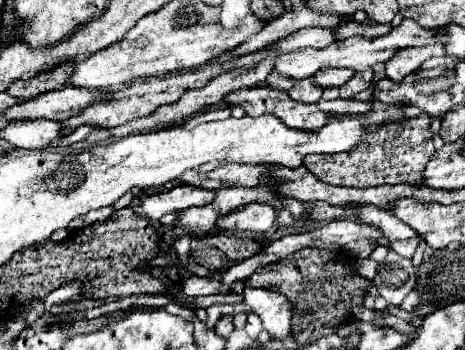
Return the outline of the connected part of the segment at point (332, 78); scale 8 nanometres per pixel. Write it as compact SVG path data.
M326 68L322 72L316 72L310 80L314 84L326 88L326 86L342 86L352 76L354 76L354 70L350 70L350 68Z

